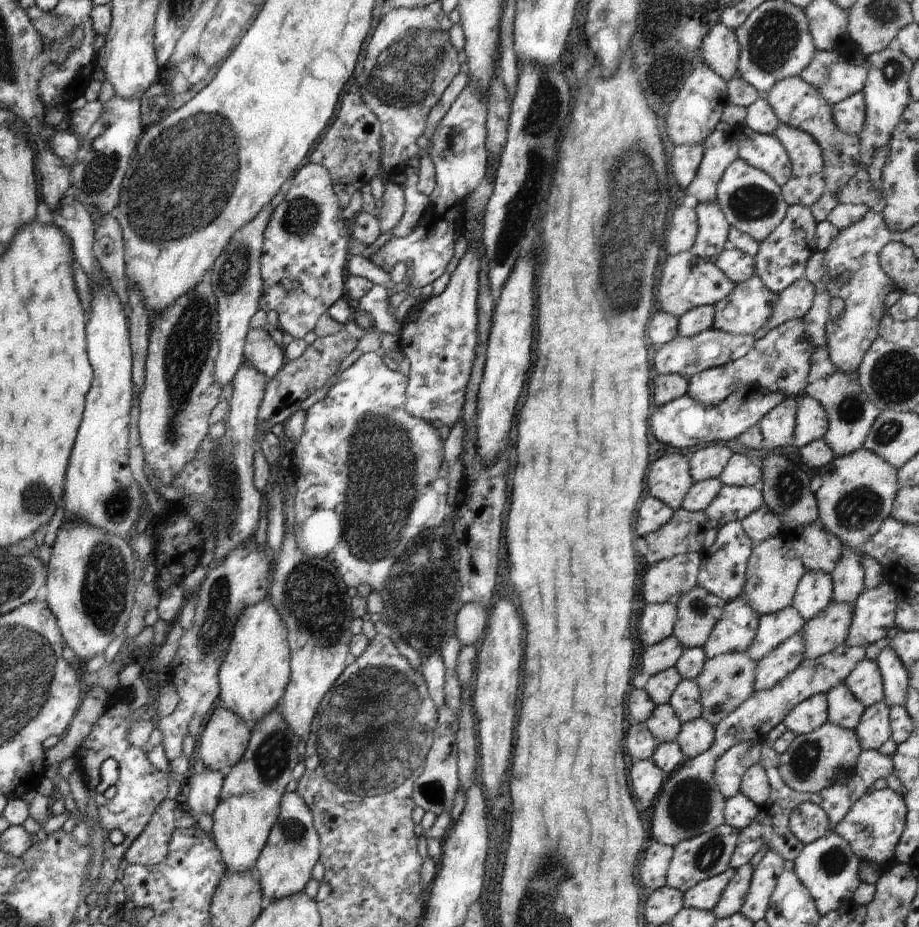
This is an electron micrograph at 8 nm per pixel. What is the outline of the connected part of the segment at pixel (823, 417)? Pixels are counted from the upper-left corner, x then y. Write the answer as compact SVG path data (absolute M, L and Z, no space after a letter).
M802 394L797 398L794 446L800 449L828 432L828 415L822 405L811 396Z

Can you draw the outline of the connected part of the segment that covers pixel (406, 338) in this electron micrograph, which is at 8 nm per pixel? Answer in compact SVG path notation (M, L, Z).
M468 246L466 255L456 266L446 290L440 296L427 300L421 298L416 306L408 311L406 320L401 323L398 350L410 361L410 375L407 377L405 393L405 410L410 417L452 429L463 414L466 388L477 354L479 272L480 260L477 251Z

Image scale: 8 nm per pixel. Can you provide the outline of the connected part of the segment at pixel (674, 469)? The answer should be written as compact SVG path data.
M679 453L666 454L648 468L648 492L672 510L682 509L686 493L692 488L690 465Z

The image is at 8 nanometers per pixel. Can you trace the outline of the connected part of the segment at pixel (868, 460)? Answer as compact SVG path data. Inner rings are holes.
M862 447L848 456L832 459L826 466L819 468L819 474L823 482L814 496L817 500L818 516L822 526L830 534L834 534L846 548L852 548L854 552L863 554L862 545L866 544L866 540L870 540L870 536L874 536L891 516L894 499L900 489L897 481L898 470L888 464L887 460L882 460L874 452Z

